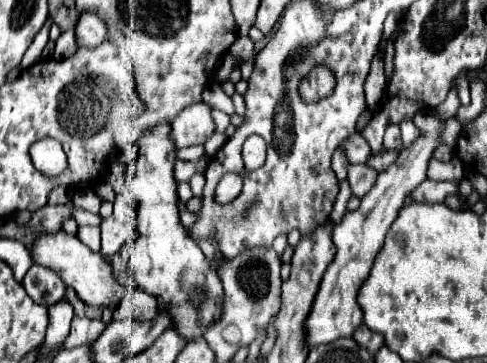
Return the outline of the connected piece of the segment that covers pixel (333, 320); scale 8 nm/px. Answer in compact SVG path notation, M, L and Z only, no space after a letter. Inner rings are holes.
M426 109L422 113L414 115L414 125L420 129L420 137L406 149L402 149L400 157L382 173L378 173L378 179L374 187L362 197L362 203L356 211L344 213L342 221L334 229L334 243L338 247L334 261L328 265L320 289L314 297L312 311L306 319L306 333L308 333L308 345L318 345L318 343L330 343L340 337L352 337L354 329L362 323L362 307L356 301L358 289L362 287L364 279L368 277L374 257L384 245L384 235L390 229L392 221L396 219L398 211L404 207L404 199L408 193L414 191L424 179L426 179L426 169L428 163L440 145L442 131L446 121L438 119L434 109Z

